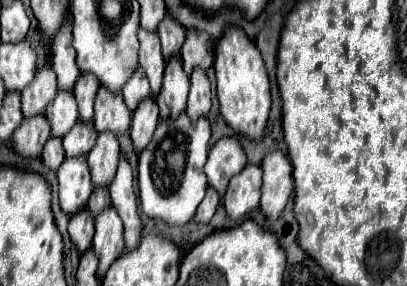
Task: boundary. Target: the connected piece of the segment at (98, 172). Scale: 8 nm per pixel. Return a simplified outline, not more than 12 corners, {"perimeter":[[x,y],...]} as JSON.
{"perimeter":[[113,133],[97,135],[87,155],[95,185],[109,185],[119,163]]}

